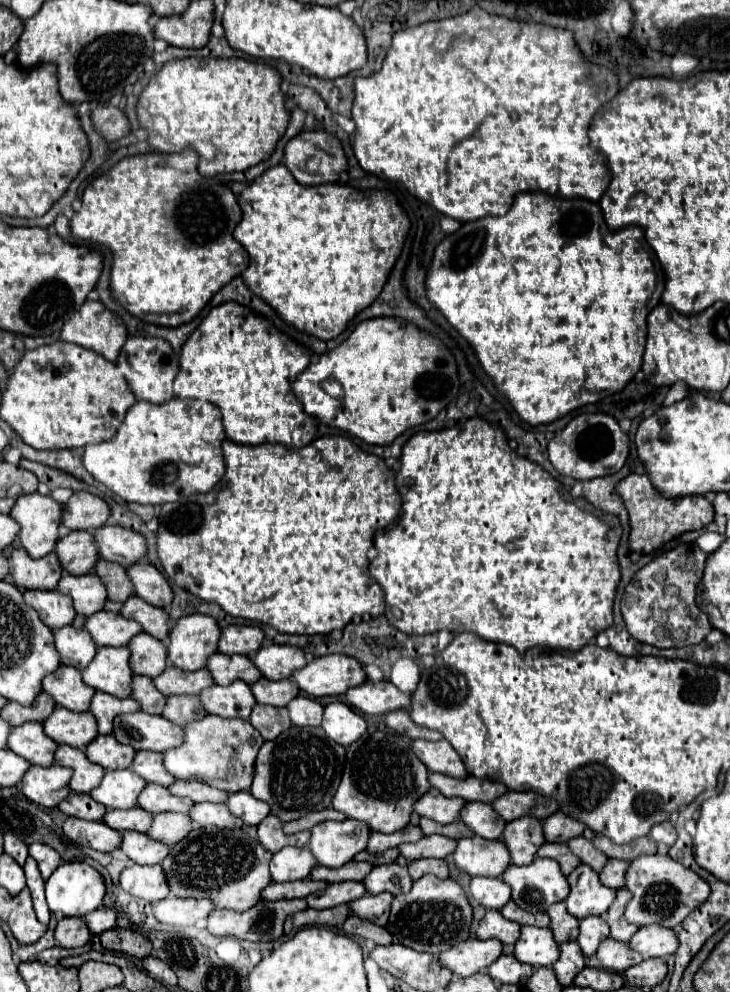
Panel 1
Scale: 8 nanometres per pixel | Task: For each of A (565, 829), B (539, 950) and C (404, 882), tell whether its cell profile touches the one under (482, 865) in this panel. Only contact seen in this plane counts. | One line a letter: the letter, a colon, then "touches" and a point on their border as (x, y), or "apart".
A: apart
B: apart
C: apart

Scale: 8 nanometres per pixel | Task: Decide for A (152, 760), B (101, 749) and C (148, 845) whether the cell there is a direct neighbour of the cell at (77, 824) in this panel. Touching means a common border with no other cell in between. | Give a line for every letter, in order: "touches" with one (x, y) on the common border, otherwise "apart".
A: apart
B: apart
C: touches (121, 839)

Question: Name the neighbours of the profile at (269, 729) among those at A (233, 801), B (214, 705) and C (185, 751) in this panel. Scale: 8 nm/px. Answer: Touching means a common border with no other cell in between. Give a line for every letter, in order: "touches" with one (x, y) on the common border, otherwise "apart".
A: apart
B: touches (251, 711)
C: touches (256, 729)

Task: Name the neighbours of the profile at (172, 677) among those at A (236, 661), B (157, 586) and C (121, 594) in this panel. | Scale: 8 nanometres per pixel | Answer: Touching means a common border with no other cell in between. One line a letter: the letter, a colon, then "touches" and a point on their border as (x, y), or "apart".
A: touches (211, 674)
B: apart
C: apart

